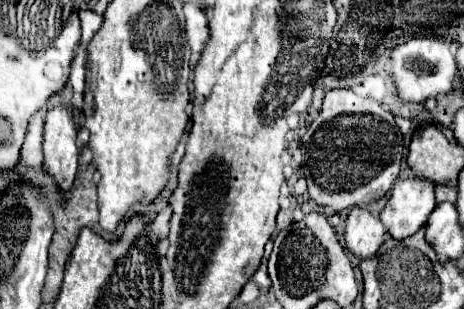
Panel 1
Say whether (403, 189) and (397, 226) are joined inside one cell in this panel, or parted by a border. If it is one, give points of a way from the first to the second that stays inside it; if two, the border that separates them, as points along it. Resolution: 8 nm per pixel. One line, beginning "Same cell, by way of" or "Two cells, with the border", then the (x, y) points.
Same cell, by way of (407, 207)

